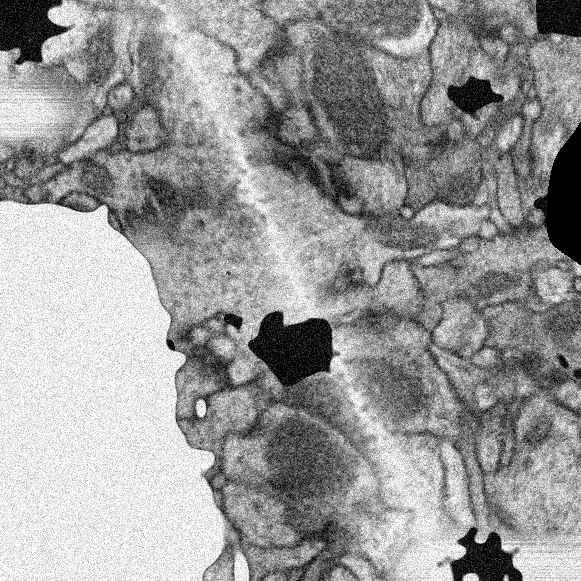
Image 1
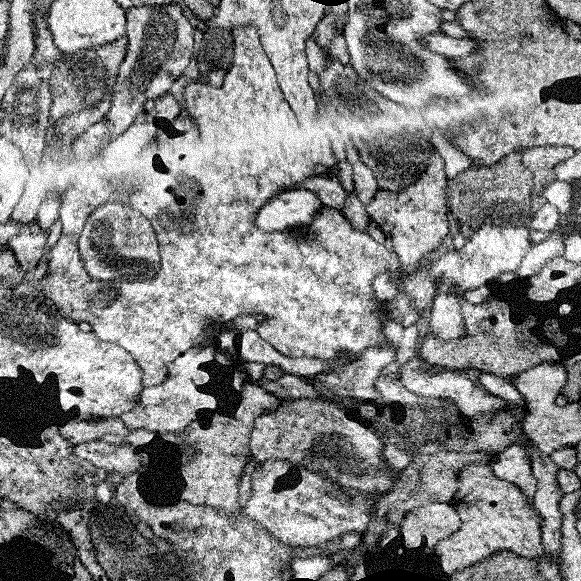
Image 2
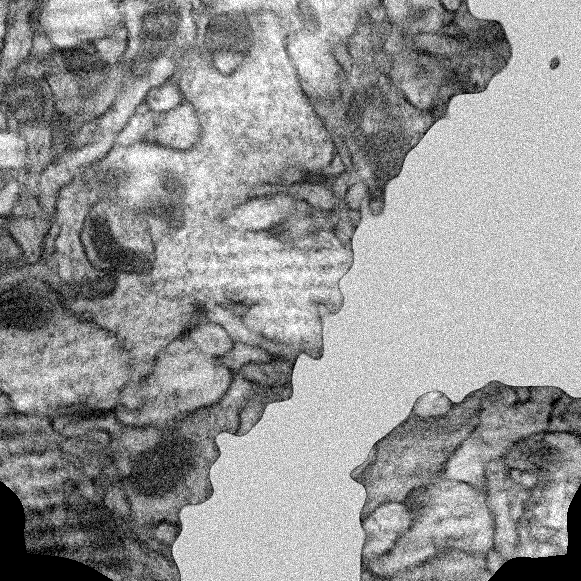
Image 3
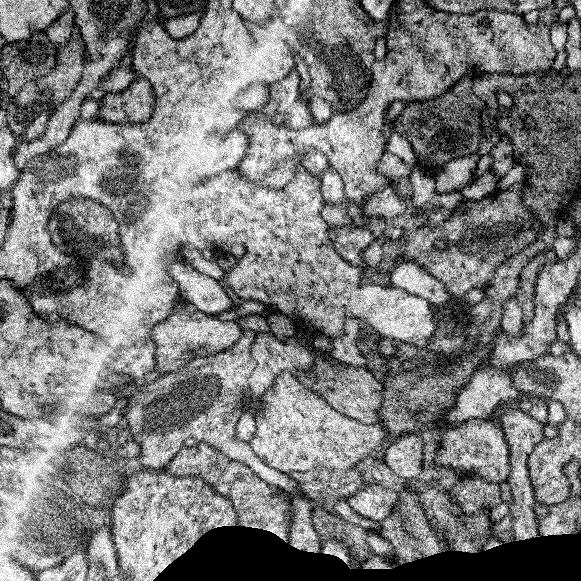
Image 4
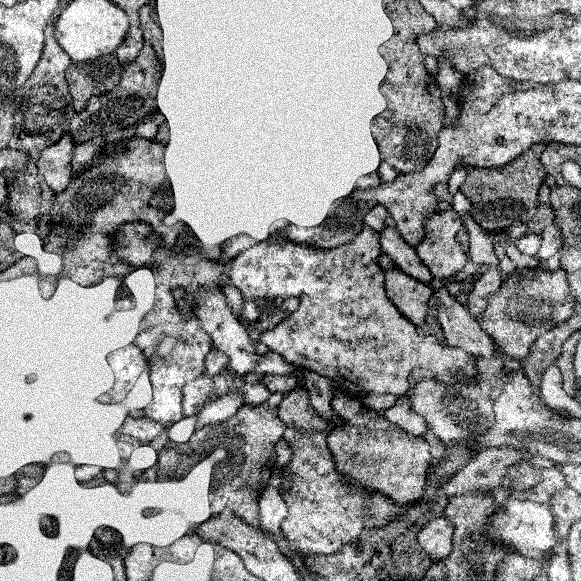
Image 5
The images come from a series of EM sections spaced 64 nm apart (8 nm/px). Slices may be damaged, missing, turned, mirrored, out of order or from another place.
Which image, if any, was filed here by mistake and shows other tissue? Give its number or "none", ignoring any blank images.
none

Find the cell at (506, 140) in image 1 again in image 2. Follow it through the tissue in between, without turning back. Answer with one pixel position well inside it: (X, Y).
(573, 169)

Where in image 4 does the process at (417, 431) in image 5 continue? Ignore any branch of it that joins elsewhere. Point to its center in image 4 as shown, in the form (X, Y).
(345, 350)

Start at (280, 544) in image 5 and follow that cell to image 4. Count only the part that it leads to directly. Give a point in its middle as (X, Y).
(247, 428)

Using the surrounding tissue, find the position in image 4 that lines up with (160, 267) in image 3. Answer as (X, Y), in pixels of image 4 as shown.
(135, 251)

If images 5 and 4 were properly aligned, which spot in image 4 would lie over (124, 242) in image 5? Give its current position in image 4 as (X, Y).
(72, 228)

